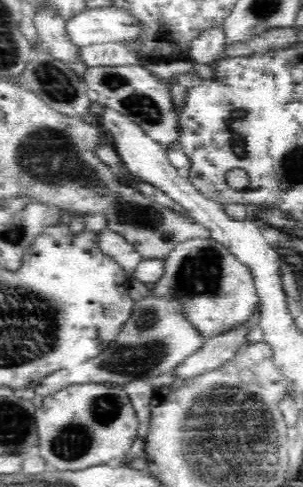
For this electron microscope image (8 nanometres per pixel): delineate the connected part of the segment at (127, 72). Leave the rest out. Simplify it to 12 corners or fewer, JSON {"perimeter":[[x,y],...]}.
{"perimeter":[[145,66],[91,67],[87,86],[160,150],[179,150],[181,108]]}

